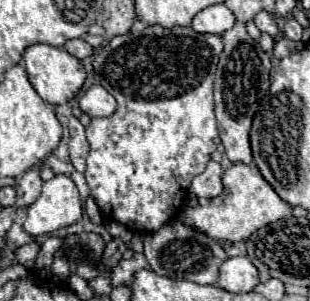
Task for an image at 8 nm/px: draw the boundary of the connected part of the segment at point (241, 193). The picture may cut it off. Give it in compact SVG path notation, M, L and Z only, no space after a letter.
M235 163L225 171L223 177L223 193L215 199L211 199L207 205L187 205L183 211L183 223L193 227L199 233L205 233L211 239L217 241L229 241L229 243L237 243L237 241L247 241L251 237L251 233L255 233L257 229L285 219L291 215L291 205L287 205L275 191L273 187L269 187L269 183L265 183L265 179L261 177L261 173L257 171L255 165L243 165L243 163Z

